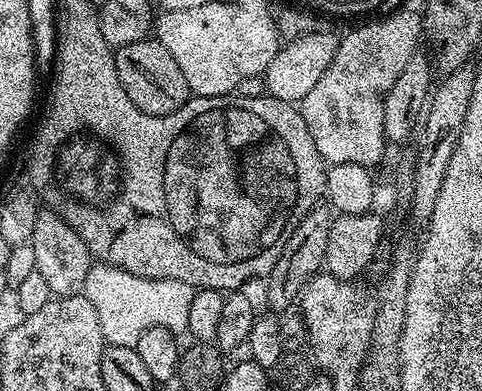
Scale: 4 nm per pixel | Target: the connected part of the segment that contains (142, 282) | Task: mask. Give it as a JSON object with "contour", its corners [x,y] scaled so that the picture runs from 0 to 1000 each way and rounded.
{"contour":[[[201,668],[180,698],[172,749],[197,780],[197,801],[205,801],[220,880],[282,890],[288,859],[315,836],[355,841],[361,852],[390,849],[388,811],[396,801],[402,742],[380,719],[280,708],[280,698]]]}

